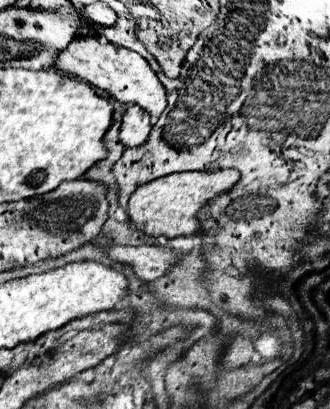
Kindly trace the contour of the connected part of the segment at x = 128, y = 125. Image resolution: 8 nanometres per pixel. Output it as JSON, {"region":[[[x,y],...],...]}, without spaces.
{"region":[[[129,106],[119,130],[119,138],[123,146],[125,148],[143,146],[143,142],[147,142],[149,138],[149,132],[151,132],[151,124],[147,112],[141,112],[139,106]]]}

